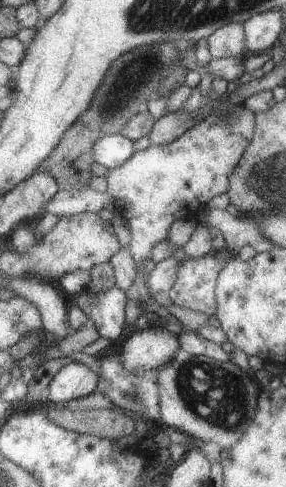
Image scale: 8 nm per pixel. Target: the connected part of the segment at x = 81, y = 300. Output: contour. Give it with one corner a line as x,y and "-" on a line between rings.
116,285
93,293
91,289
72,296
73,305
81,307
89,314
93,325
97,328
98,334
108,340
117,339
123,335
127,326
126,319
126,293

